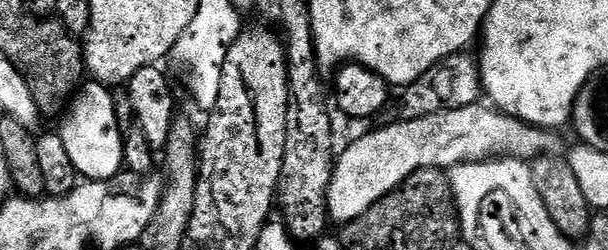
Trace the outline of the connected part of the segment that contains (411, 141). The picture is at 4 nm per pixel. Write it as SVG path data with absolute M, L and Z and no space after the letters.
M476 103L459 110L443 110L439 114L427 114L427 118L401 120L396 122L397 124L377 128L374 132L359 137L354 144L347 145L342 152L340 149L333 165L333 177L327 190L330 221L334 225L348 226L353 220L367 214L367 210L371 210L375 202L379 202L384 196L401 187L408 176L414 176L428 168L452 170L458 168L460 164L478 164L481 160L498 158L532 162L539 156L548 156L558 151L556 131L538 128L525 123L524 120L516 120L514 116L506 116L505 113L489 106L481 107L480 103Z

